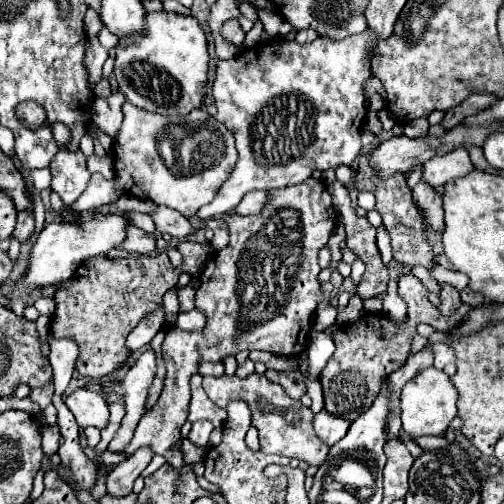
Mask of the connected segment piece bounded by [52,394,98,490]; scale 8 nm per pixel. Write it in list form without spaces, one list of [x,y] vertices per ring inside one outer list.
[[[54,396],[52,398],[54,408],[58,410],[58,426],[60,426],[60,434],[62,434],[62,446],[58,448],[58,456],[62,460],[62,466],[66,466],[70,470],[70,476],[66,478],[66,482],[74,482],[80,490],[92,490],[92,486],[96,484],[96,472],[98,466],[94,462],[90,462],[90,458],[86,458],[86,454],[82,452],[80,444],[78,444],[78,426],[76,420],[72,416],[72,412],[68,410],[68,406],[64,404],[62,396]]]

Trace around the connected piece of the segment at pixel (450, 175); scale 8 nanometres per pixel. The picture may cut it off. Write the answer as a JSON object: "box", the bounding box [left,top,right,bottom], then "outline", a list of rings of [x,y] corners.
{"box":[422,148,474,188],"outline":[[[460,148],[460,150],[454,150],[452,154],[432,158],[432,162],[426,162],[422,178],[426,182],[430,182],[434,188],[438,188],[450,180],[456,180],[456,178],[470,174],[472,170],[474,170],[474,164],[470,162],[468,150]]]}

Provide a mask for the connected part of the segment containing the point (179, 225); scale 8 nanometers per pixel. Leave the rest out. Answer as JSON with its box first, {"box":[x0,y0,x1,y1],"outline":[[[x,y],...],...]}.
{"box":[152,206,196,238],"outline":[[[158,206],[156,212],[152,214],[152,218],[154,218],[156,230],[160,234],[170,234],[170,236],[176,236],[176,238],[184,238],[184,236],[196,232],[196,228],[190,224],[190,220],[180,216],[178,210],[172,210],[172,208]]]}

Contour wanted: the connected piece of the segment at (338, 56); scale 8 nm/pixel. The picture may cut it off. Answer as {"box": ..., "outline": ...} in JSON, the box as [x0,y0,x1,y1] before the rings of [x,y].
{"box":[196,30,374,220],"outline":[[[366,30],[364,34],[354,34],[352,38],[344,38],[340,42],[332,42],[330,38],[316,38],[314,42],[310,44],[296,44],[294,40],[292,42],[286,42],[286,40],[266,40],[262,44],[258,44],[256,48],[252,50],[242,50],[242,54],[238,54],[236,58],[232,60],[218,60],[218,68],[216,68],[216,80],[214,80],[214,88],[212,88],[212,94],[214,94],[214,100],[216,100],[216,120],[222,122],[236,138],[236,150],[238,150],[238,162],[236,162],[236,168],[232,170],[232,174],[228,176],[228,180],[222,184],[222,188],[218,190],[216,198],[202,206],[196,216],[200,220],[208,220],[208,218],[220,218],[224,216],[226,212],[232,212],[240,198],[250,192],[250,190],[272,190],[272,188],[280,188],[280,186],[290,186],[290,184],[298,184],[298,182],[304,182],[308,176],[312,176],[314,170],[326,170],[326,168],[336,168],[340,164],[346,164],[350,166],[350,162],[358,156],[360,152],[360,130],[362,130],[362,124],[364,124],[364,118],[366,118],[366,106],[364,106],[364,80],[368,80],[372,76],[370,72],[370,64],[368,64],[368,48],[370,48],[370,42],[374,40],[374,34],[372,30]]]}

